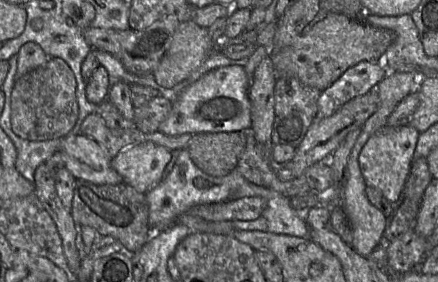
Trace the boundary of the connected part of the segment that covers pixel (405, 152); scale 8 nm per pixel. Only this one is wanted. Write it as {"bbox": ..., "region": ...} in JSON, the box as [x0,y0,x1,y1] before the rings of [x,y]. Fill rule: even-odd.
{"bbox":[359,125,419,204],"region":[[[410,125],[384,126],[365,143],[359,154],[359,166],[367,186],[379,190],[392,204],[398,204],[409,177],[419,132]]]}

